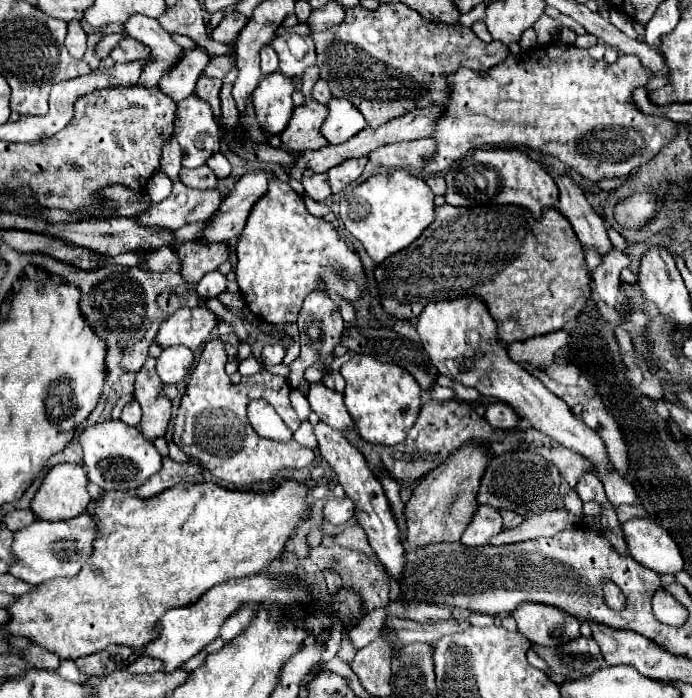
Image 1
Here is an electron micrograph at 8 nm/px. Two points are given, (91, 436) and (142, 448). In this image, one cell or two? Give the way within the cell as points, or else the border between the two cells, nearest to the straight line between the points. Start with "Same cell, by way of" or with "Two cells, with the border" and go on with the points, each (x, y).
Same cell, by way of (140, 450)

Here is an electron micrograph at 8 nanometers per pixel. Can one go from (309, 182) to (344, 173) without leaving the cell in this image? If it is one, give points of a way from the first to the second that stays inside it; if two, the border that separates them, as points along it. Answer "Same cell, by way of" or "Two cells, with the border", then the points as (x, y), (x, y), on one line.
Two cells, with the border (327, 173), (333, 196)

